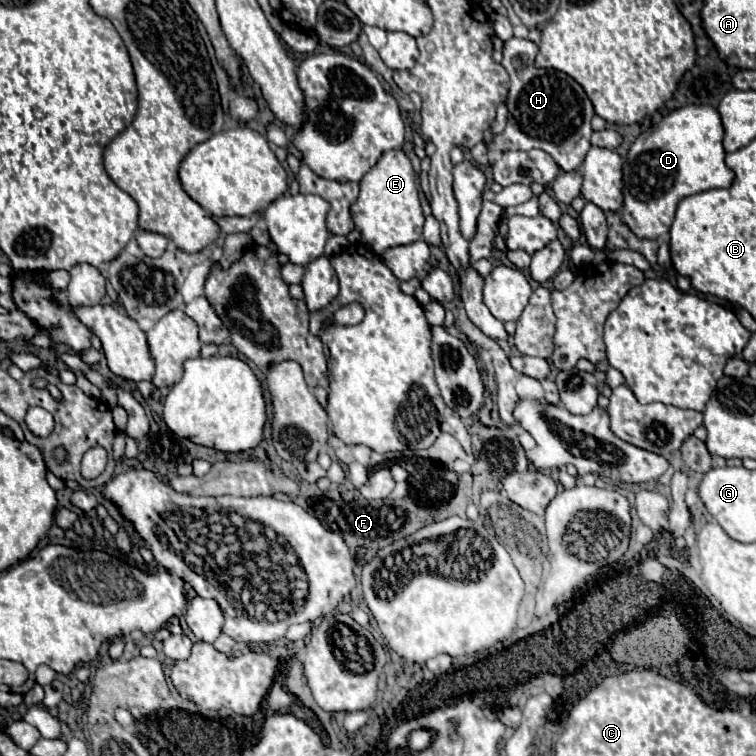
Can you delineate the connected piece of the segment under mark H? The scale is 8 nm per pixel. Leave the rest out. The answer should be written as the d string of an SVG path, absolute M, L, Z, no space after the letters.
M510 38L504 44L504 60L502 66L510 74L510 94L506 100L508 106L508 124L504 134L494 136L490 150L506 152L506 150L532 150L540 148L548 152L562 170L576 170L590 150L590 120L594 116L594 108L584 88L560 72L542 70L534 66L534 58L538 54L538 46L530 40Z

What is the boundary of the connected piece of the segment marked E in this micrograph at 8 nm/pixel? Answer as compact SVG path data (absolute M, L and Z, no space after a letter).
M388 150L376 162L376 166L360 180L360 196L352 206L354 224L360 228L362 244L366 244L374 254L384 254L386 248L410 244L422 238L424 214L420 206L420 188L416 182L416 172L404 150Z

